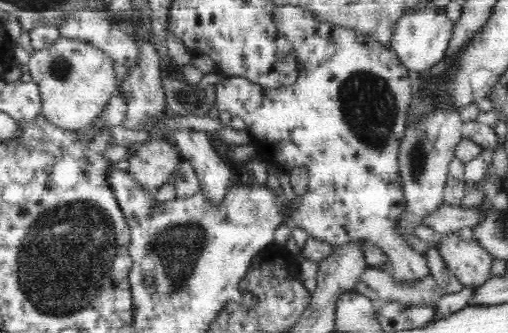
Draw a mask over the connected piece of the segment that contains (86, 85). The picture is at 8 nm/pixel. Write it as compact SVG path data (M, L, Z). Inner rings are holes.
M60 36L50 47L31 52L28 63L32 82L40 90L42 114L64 130L77 130L96 121L120 83L114 72L114 60L84 40Z

